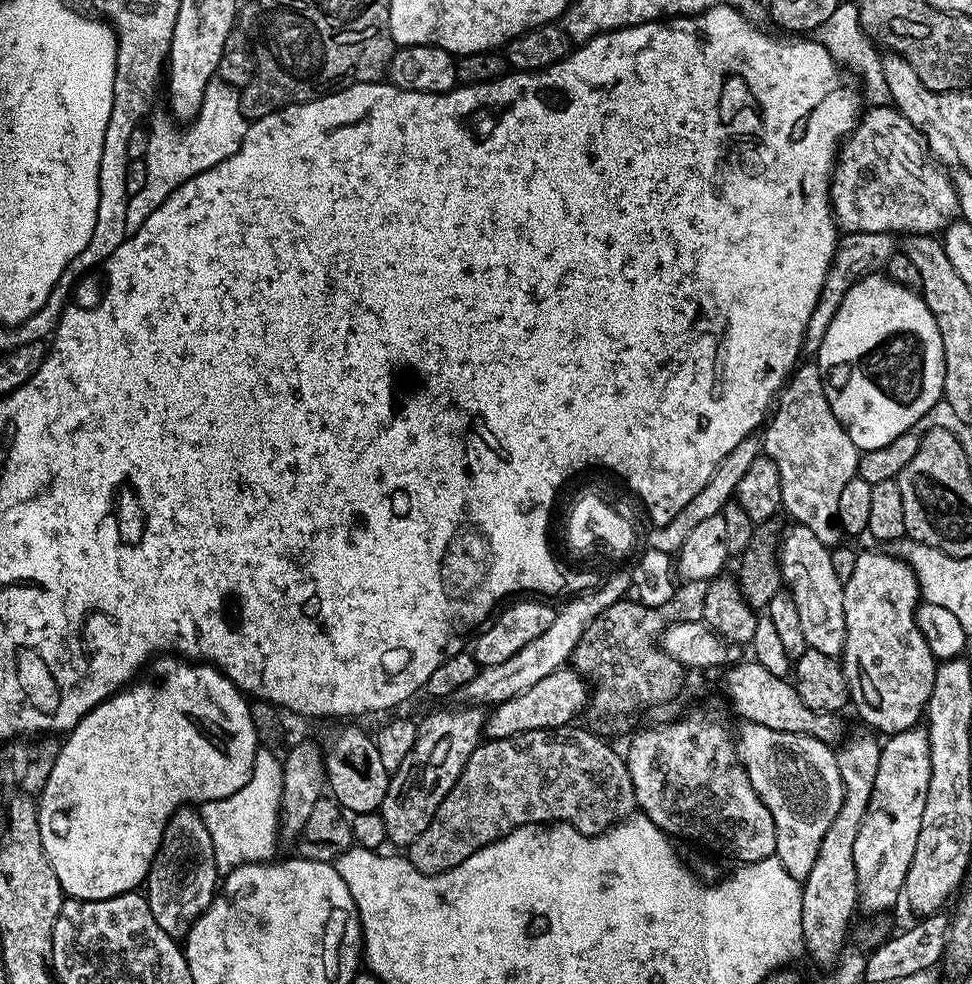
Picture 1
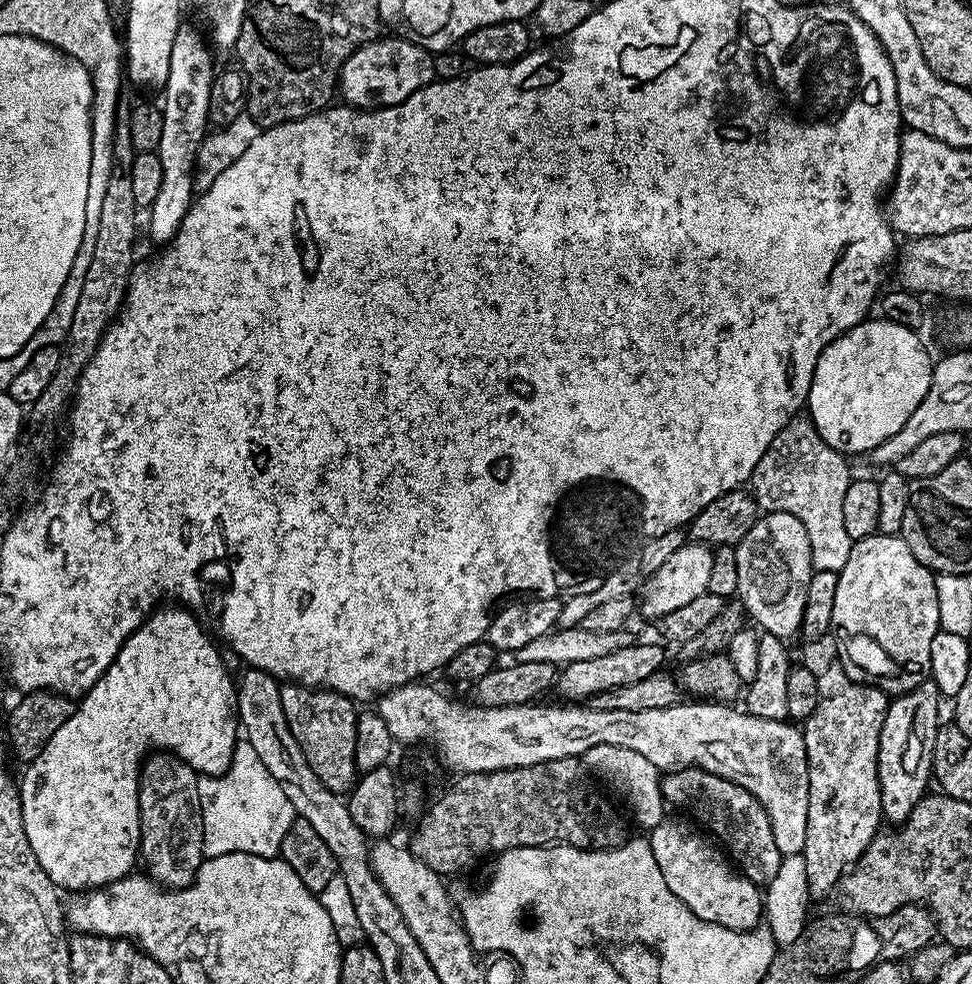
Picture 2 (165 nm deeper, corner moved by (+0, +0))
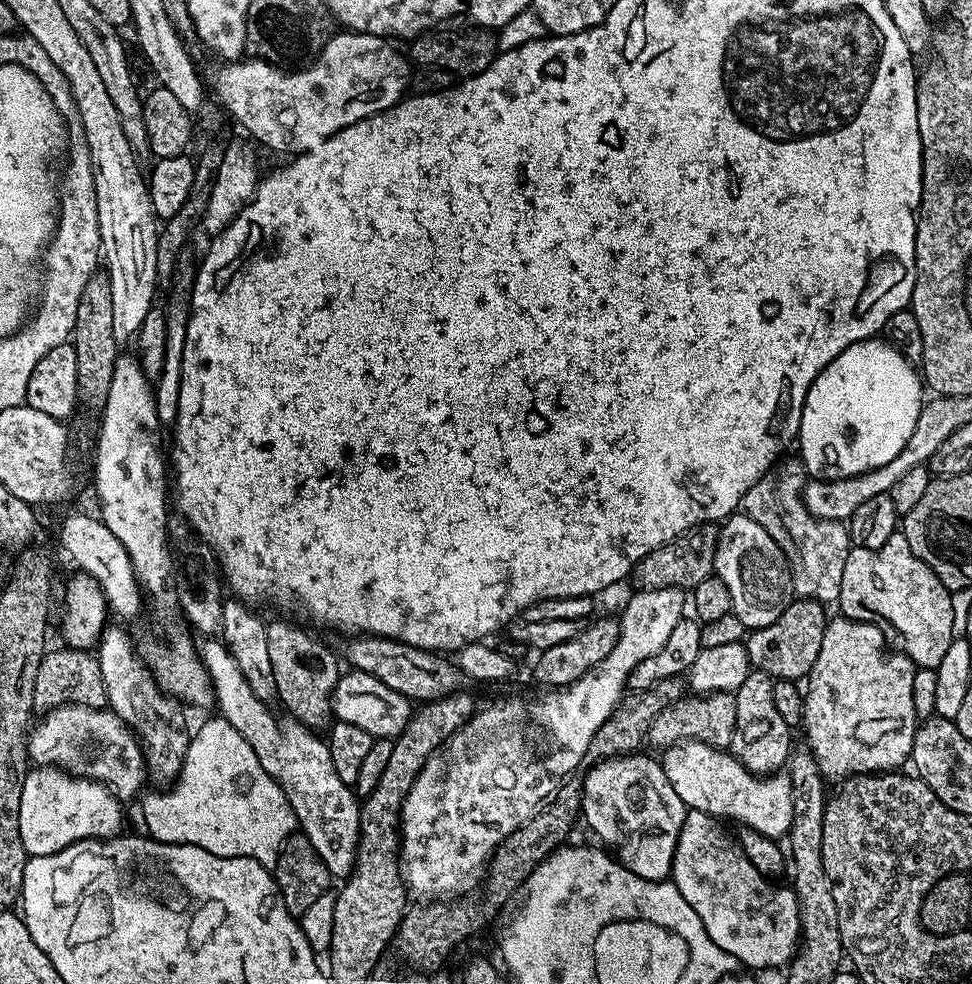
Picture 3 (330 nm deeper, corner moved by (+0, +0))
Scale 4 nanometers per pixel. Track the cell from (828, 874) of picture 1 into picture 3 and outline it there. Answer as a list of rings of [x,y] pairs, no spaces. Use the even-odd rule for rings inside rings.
[[[839,614],[827,621],[822,648],[806,677],[806,691],[803,693],[802,732],[808,735],[806,747],[814,754],[821,775],[829,781],[839,782],[850,776],[894,772],[909,763],[918,723],[914,710],[916,670],[916,665],[907,654],[886,647],[878,626],[861,620],[847,620]]]

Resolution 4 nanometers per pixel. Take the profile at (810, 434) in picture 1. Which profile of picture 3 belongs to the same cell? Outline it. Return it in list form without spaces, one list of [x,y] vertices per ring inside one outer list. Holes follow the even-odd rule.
[[[799,459],[787,460],[777,463],[758,482],[754,482],[754,486],[750,486],[750,490],[744,496],[742,508],[747,516],[754,518],[754,522],[758,522],[758,526],[768,531],[770,538],[778,542],[778,546],[788,557],[788,566],[792,574],[791,591],[797,597],[805,600],[818,600],[821,604],[828,606],[831,605],[831,600],[833,603],[840,599],[842,569],[846,567],[850,547],[848,529],[839,520],[817,520],[805,510],[802,495],[806,483],[804,466]]]

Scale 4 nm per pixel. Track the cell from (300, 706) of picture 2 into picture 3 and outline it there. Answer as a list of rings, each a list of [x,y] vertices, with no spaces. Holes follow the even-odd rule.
[[[276,620],[271,621],[268,624],[268,629],[266,630],[266,647],[270,654],[270,667],[274,670],[274,686],[276,687],[275,699],[277,701],[281,700],[284,703],[284,708],[291,716],[293,720],[299,720],[301,724],[304,724],[307,728],[313,730],[324,730],[329,727],[333,723],[334,717],[332,715],[332,691],[336,689],[336,683],[340,681],[342,675],[342,667],[340,668],[341,661],[338,659],[336,661],[336,656],[331,652],[330,649],[327,648],[326,645],[323,644],[322,641],[318,640],[316,637],[311,636],[310,633],[306,632],[304,629],[299,628],[296,624],[287,624],[284,620]]]

